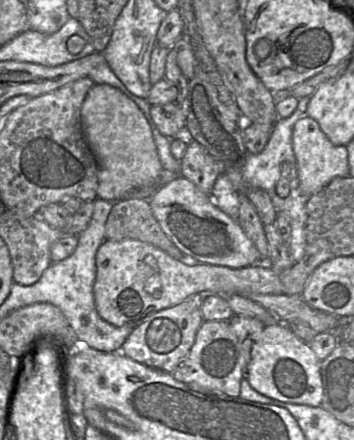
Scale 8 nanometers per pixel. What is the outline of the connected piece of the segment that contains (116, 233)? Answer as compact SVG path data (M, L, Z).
M124 198L113 203L105 225L105 239L139 240L160 248L186 265L200 264L191 257L183 255L164 233L153 214L148 199Z

